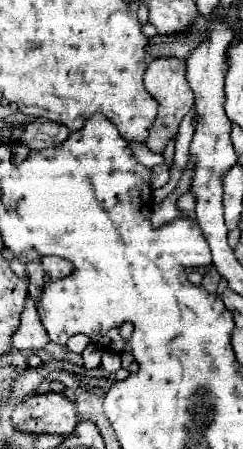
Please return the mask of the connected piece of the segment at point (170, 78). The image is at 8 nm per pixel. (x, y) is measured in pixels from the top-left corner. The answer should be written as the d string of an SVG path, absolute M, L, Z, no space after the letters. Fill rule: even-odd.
M175 57L151 61L147 71L145 71L145 89L159 103L159 113L157 113L155 123L151 125L151 131L149 131L149 137L147 137L145 145L153 153L163 153L165 145L177 135L181 119L189 113L189 109L193 107L193 101L195 101L193 91L189 89L189 83L185 79L185 63L177 61Z

